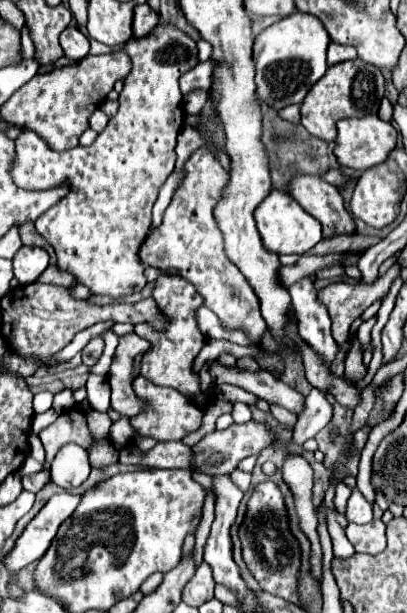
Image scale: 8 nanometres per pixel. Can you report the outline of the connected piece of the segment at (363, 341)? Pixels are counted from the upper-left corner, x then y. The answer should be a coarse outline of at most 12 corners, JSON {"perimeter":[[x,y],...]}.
{"perimeter":[[375,318],[361,324],[357,338],[361,352],[365,352],[371,342],[371,328],[375,326]]}

